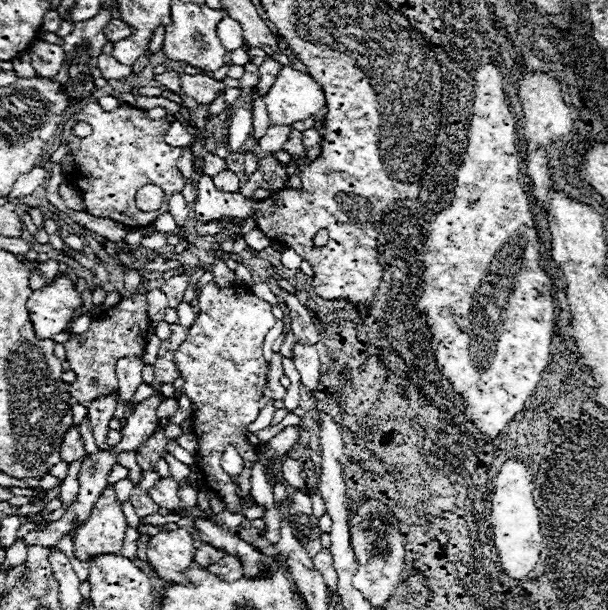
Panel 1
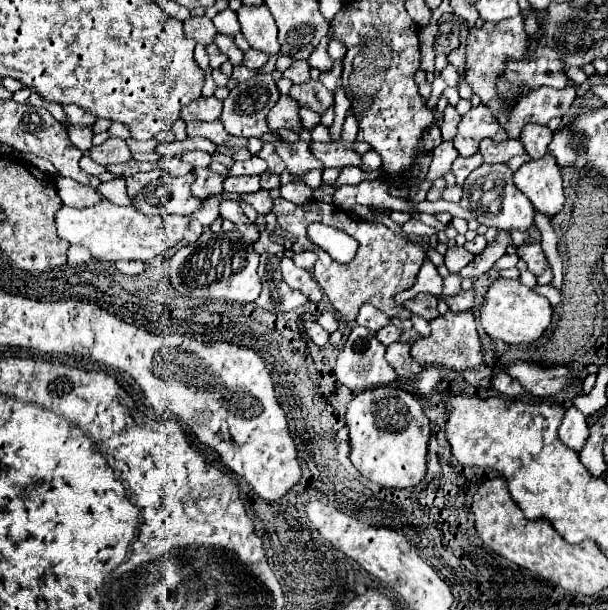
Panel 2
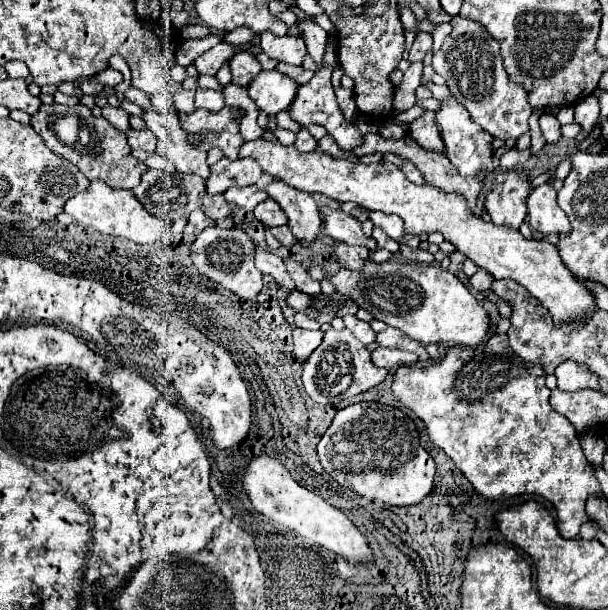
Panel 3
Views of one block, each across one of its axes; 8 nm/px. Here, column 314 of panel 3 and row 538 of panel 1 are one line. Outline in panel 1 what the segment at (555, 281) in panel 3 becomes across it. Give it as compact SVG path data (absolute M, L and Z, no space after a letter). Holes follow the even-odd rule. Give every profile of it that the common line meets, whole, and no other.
M184 528L160 532L148 542L148 560L156 568L158 576L164 582L186 584L188 578L184 570L194 562L194 540L192 534Z

